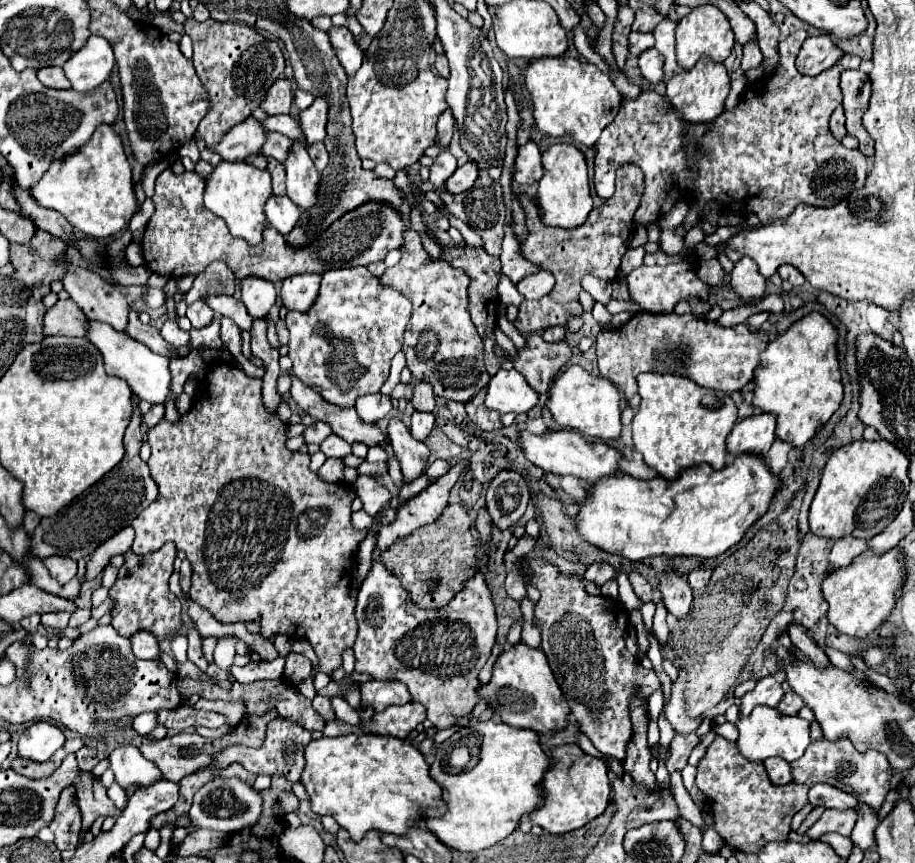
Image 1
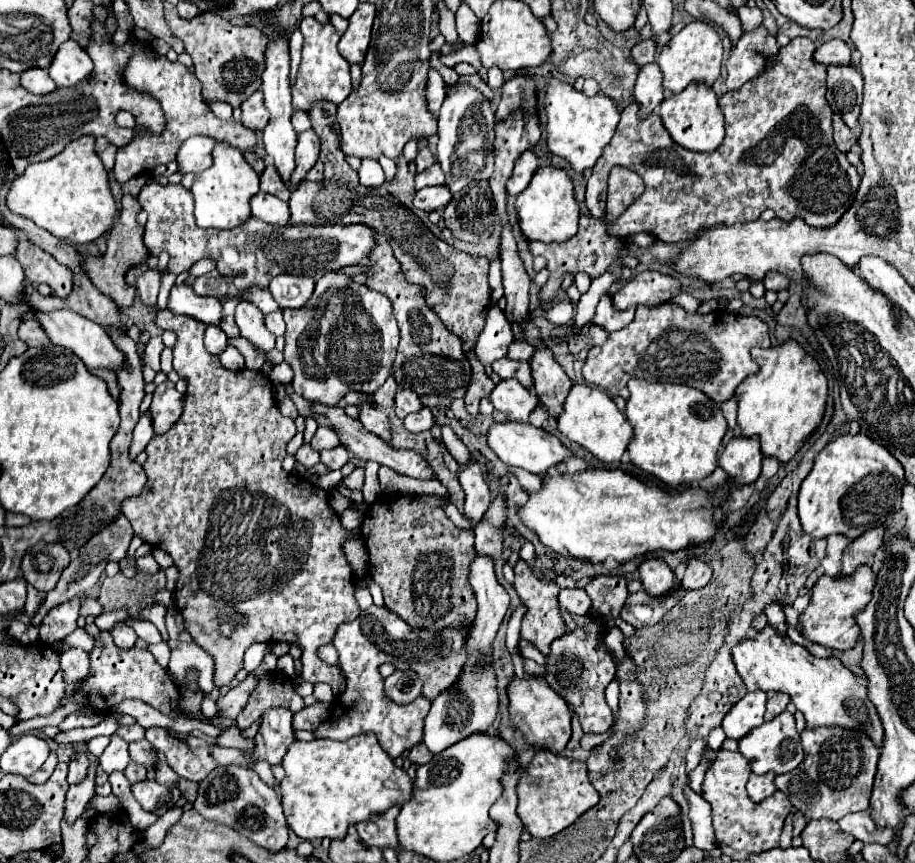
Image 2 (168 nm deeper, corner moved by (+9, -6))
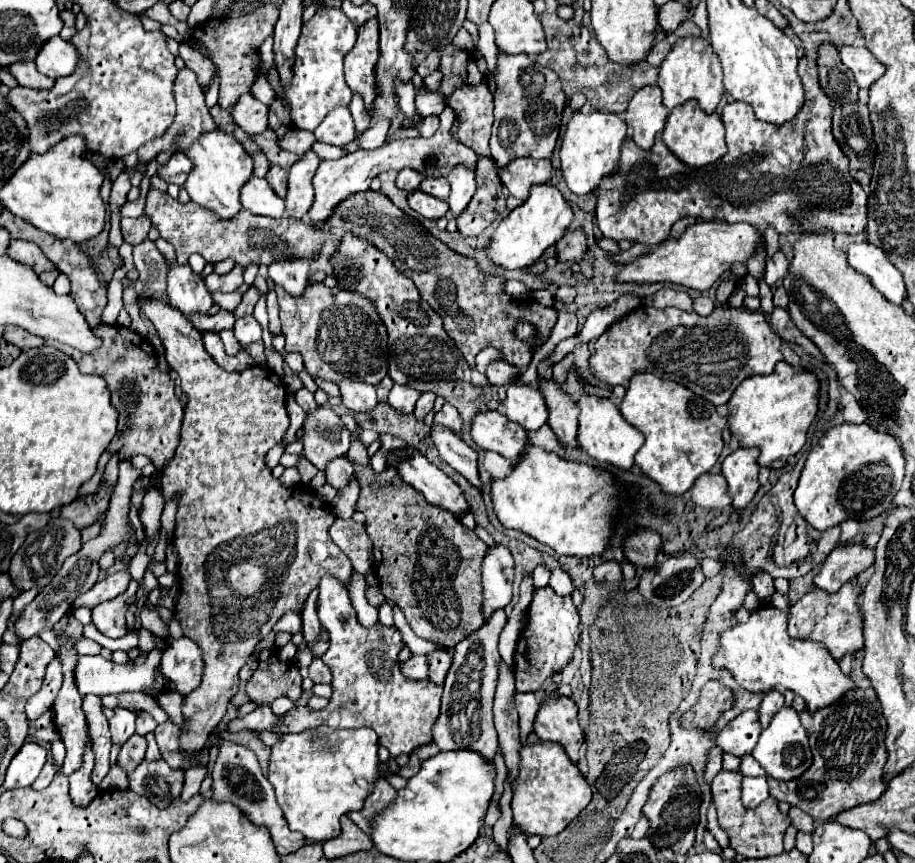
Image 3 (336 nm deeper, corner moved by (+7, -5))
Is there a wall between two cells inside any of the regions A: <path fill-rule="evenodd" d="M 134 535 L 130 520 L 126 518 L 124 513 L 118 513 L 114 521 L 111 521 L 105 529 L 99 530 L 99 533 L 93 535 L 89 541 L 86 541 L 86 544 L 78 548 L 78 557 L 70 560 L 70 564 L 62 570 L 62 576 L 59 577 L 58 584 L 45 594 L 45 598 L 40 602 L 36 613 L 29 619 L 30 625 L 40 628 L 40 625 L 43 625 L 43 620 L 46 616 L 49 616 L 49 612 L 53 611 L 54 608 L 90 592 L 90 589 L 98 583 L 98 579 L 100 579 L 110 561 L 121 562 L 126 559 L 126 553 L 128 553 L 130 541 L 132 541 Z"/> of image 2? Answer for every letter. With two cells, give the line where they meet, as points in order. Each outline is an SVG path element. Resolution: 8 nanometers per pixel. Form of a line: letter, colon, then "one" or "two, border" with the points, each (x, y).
A: one

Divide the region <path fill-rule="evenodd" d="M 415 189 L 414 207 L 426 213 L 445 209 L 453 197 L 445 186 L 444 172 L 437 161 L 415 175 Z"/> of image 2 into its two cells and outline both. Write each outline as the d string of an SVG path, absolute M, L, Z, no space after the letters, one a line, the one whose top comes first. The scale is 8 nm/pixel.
M435 161L432 166L428 167L422 173L415 175L415 189L425 189L431 186L445 185L445 176L442 167Z
M445 185L431 186L417 190L413 204L414 207L426 213L434 210L439 212L447 207L451 201L451 197L453 197L453 194L450 194Z

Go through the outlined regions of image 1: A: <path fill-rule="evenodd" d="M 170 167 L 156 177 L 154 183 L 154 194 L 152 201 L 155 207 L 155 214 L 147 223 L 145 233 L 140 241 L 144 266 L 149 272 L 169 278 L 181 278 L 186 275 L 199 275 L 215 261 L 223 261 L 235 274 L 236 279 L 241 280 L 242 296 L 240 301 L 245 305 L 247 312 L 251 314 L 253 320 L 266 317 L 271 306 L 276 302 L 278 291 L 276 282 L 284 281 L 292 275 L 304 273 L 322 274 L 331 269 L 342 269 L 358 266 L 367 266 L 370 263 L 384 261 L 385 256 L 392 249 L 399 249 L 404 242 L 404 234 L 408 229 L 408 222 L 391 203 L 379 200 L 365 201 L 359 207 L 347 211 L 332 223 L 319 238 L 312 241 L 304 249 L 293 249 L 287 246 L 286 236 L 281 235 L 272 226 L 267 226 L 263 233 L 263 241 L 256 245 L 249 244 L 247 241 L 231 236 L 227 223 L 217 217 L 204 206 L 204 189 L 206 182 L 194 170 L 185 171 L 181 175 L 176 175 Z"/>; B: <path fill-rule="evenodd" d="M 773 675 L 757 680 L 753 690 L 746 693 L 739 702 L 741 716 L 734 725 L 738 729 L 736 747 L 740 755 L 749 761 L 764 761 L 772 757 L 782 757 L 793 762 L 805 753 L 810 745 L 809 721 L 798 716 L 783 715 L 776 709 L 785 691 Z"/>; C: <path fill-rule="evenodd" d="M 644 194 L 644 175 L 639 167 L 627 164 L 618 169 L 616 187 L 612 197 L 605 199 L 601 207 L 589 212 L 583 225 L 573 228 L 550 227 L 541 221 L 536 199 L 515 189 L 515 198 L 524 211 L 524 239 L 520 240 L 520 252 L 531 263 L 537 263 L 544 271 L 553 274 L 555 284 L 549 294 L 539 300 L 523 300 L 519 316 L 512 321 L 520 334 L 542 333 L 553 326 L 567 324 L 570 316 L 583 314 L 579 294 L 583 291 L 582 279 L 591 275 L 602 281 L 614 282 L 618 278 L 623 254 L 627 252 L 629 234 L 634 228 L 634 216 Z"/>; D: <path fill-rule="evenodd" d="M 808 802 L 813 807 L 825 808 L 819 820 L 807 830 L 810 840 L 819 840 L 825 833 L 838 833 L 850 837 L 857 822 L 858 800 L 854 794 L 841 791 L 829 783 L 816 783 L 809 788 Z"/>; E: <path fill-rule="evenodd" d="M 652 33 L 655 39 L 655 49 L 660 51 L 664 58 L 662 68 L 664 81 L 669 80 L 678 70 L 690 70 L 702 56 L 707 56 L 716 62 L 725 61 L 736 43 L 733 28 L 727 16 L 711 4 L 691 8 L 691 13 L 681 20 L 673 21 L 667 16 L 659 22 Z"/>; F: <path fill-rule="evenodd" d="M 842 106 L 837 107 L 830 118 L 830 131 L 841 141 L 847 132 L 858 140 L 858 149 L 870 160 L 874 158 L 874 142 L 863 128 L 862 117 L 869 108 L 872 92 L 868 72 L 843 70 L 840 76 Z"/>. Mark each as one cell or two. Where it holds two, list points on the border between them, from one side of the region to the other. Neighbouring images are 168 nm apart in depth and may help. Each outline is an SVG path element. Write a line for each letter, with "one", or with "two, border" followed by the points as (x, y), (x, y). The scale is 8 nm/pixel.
A: two, border (240, 279), (253, 274), (266, 278), (274, 284)
B: two, border (775, 708), (758, 704), (749, 714), (741, 716)
C: one
D: two, border (825, 808), (842, 809), (852, 807), (855, 810)
E: two, border (678, 20), (674, 33), (675, 56), (680, 69)
F: two, border (842, 106), (845, 128), (848, 131)

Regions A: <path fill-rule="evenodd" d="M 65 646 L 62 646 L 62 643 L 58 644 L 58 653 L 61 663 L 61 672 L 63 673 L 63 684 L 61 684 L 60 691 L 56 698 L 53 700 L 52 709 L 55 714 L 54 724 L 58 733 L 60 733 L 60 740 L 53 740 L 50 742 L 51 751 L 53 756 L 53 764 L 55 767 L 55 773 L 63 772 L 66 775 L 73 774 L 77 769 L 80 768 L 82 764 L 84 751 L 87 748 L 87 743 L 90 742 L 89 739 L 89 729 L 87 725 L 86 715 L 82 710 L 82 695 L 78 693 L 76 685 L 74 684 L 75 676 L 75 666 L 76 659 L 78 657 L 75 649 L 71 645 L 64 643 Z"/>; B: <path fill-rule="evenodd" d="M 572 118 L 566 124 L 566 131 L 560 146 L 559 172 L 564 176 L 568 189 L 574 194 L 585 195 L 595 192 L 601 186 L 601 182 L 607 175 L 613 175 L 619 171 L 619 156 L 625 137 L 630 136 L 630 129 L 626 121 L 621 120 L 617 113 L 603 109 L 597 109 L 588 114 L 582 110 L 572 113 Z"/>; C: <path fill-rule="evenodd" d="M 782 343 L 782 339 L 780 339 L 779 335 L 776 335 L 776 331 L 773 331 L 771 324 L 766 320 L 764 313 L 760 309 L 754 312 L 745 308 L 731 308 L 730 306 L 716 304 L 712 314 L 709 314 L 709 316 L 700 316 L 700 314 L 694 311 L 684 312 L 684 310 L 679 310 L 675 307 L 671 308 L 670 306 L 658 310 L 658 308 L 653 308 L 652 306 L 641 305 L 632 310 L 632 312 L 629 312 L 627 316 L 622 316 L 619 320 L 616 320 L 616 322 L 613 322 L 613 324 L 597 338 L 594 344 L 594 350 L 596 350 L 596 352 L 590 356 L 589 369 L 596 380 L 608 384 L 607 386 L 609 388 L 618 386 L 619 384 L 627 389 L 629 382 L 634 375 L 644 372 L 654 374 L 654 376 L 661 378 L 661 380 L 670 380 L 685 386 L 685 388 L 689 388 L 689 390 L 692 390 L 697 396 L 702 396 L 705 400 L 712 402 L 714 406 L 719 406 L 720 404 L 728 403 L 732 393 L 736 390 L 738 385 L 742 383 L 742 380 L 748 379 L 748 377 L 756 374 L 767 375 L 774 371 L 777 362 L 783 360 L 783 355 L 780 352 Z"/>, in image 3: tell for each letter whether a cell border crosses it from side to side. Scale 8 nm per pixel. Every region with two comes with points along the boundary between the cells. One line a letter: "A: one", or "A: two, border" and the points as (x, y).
A: two, border (61, 738), (65, 745), (63, 771)
B: one
C: one

